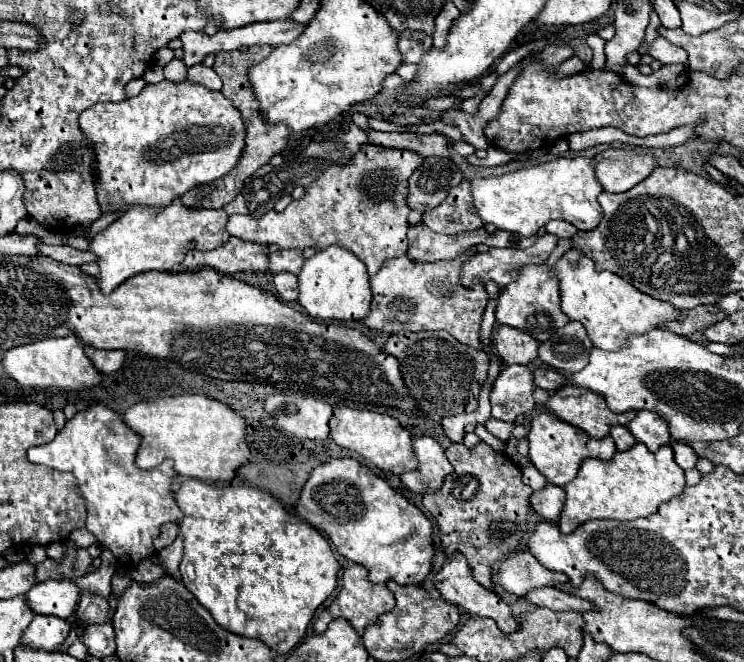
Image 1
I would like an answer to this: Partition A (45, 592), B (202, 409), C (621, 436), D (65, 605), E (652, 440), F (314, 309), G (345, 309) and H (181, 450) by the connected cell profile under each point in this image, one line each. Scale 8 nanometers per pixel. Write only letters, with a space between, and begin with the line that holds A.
A D
B H
C
E
F G

